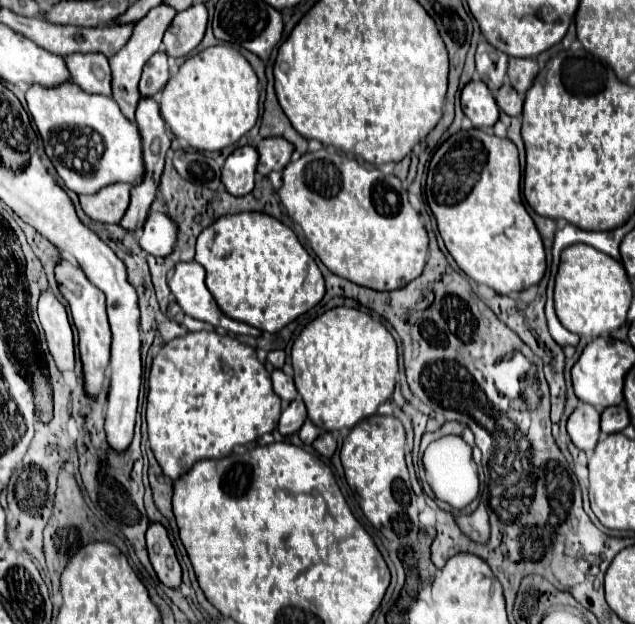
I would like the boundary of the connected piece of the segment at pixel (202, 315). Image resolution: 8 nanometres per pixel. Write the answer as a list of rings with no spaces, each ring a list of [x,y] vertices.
[[[195,261],[191,263],[177,263],[173,277],[169,279],[169,289],[181,309],[201,321],[211,323],[213,327],[225,329],[229,333],[239,333],[239,335],[251,335],[259,337],[261,333],[255,327],[249,327],[247,323],[229,319],[215,303],[211,297],[209,289],[205,287],[205,269],[197,265]]]

